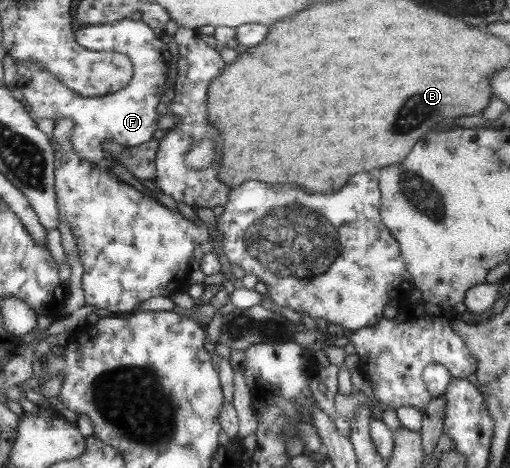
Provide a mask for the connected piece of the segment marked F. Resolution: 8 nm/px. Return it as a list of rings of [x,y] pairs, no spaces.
[[[129,17],[110,24],[95,24],[77,27],[77,44],[91,51],[117,52],[132,60],[132,79],[123,90],[109,95],[83,96],[67,89],[49,71],[45,72],[35,63],[16,62],[18,82],[23,101],[29,108],[33,121],[37,119],[71,119],[73,123],[72,145],[79,156],[89,163],[102,163],[101,143],[111,141],[123,147],[136,146],[157,136],[165,121],[155,112],[156,105],[167,98],[163,92],[167,61],[170,59],[167,46],[159,39],[157,29],[149,27],[141,19]]]

